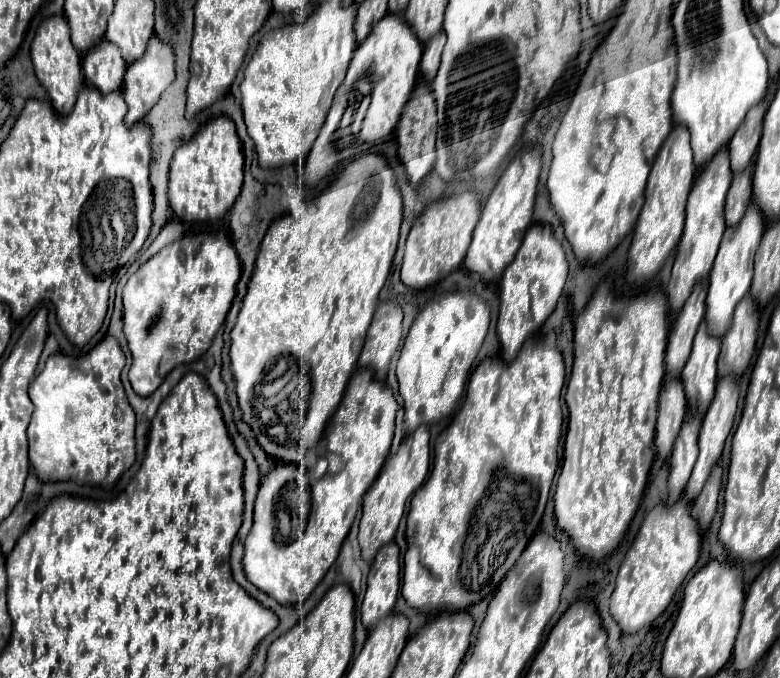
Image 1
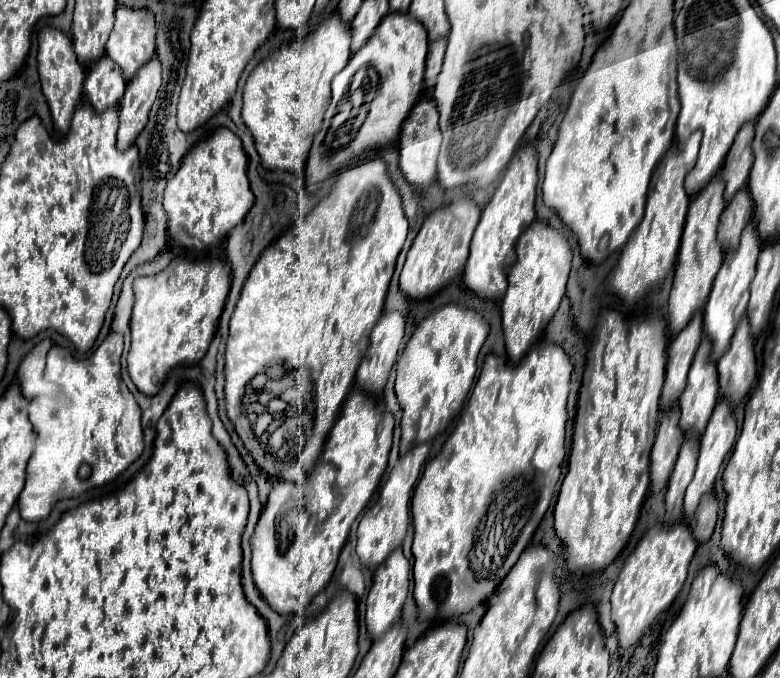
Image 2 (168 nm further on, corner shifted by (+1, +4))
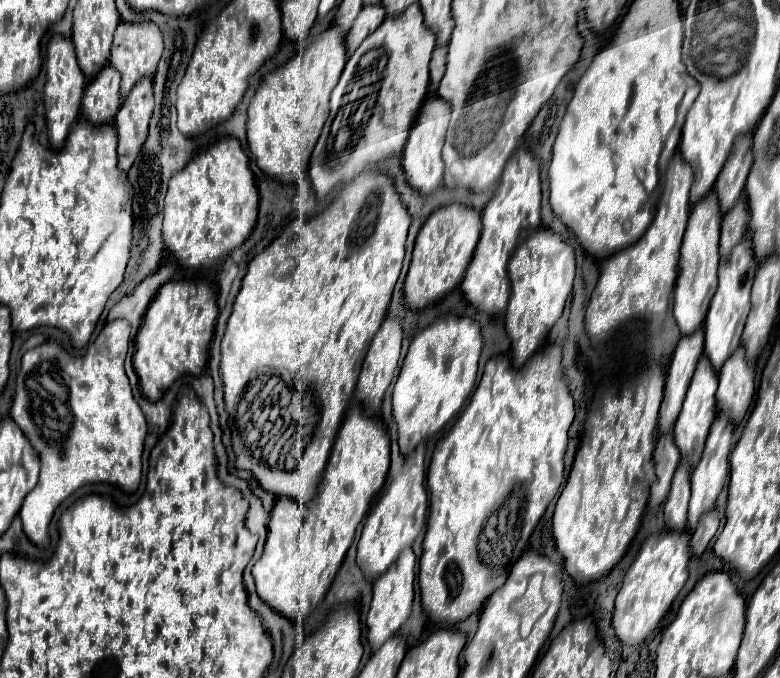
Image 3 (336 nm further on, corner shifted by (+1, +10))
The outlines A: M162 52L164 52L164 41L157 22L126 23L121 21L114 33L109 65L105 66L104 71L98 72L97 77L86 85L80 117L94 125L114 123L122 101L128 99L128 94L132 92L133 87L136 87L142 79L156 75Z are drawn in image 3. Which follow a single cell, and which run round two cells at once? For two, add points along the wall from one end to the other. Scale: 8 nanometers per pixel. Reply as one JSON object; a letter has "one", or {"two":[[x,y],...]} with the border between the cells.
{"A":{"two":[[109,66],[120,76],[119,94],[122,100]]}}

